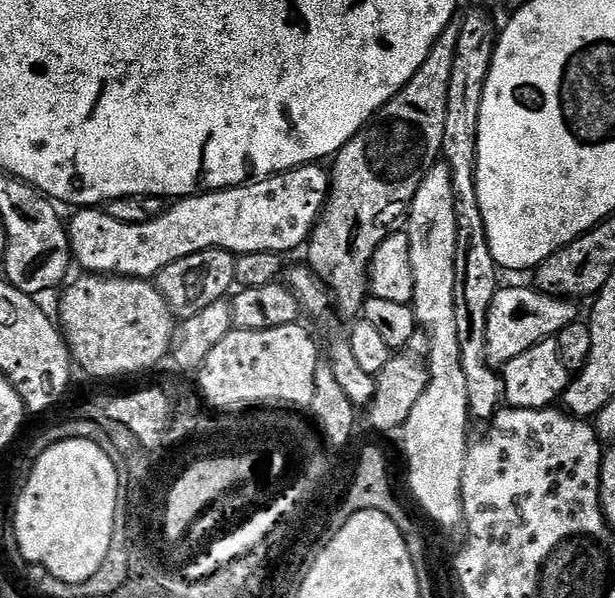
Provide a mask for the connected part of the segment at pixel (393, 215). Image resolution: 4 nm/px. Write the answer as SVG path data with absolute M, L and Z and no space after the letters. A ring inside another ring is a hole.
M454 21L439 33L431 53L427 53L427 61L419 65L419 73L332 160L329 200L309 234L307 263L325 280L335 307L349 321L364 312L365 301L370 298L369 266L375 251L391 233L406 226L409 207L415 193L419 193L419 185L423 185L423 177L442 158L447 89L451 85L451 65L455 65L460 28L461 23Z

